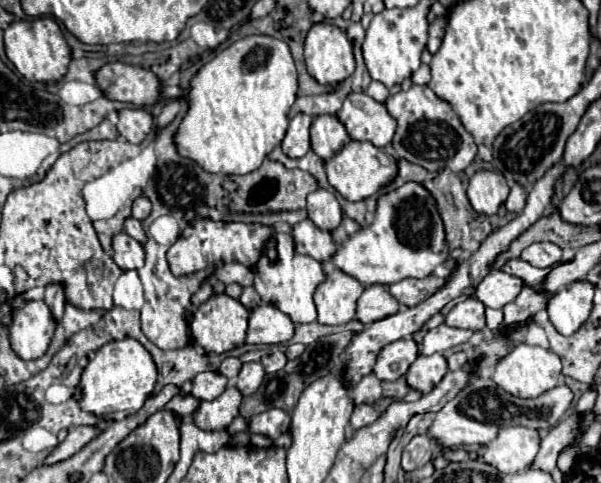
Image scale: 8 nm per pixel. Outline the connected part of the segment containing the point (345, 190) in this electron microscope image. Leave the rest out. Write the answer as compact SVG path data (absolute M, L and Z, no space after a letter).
M351 141L351 143L347 143L337 155L333 155L333 159L325 161L329 183L347 201L359 201L359 199L367 199L367 197L375 195L381 187L391 183L393 177L397 175L397 161L391 159L389 165L381 165L379 159L377 159L377 153L379 153L379 149L369 141Z

